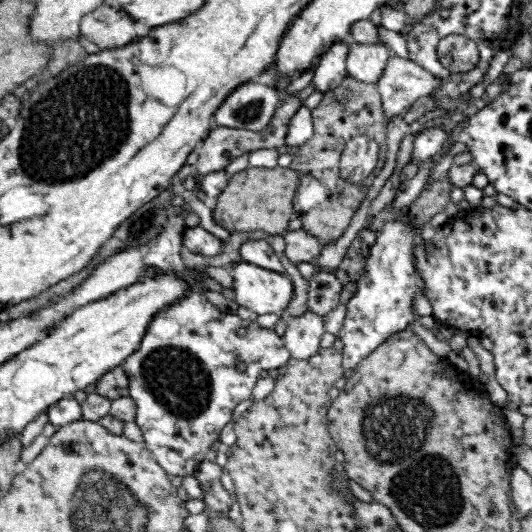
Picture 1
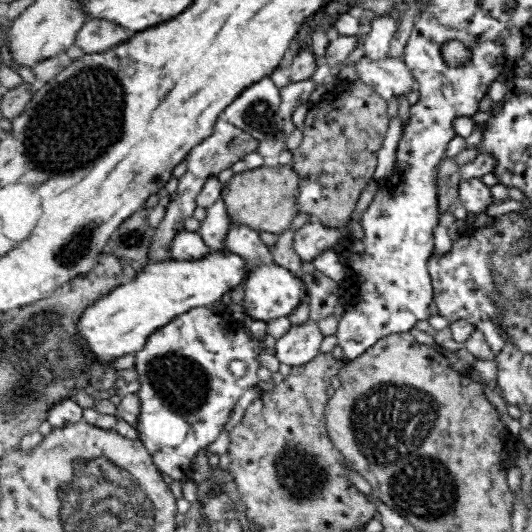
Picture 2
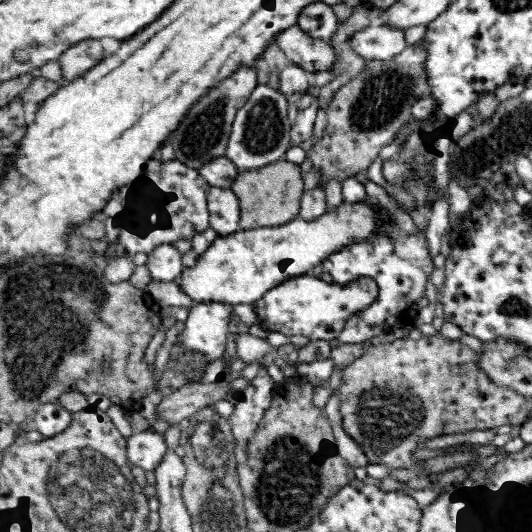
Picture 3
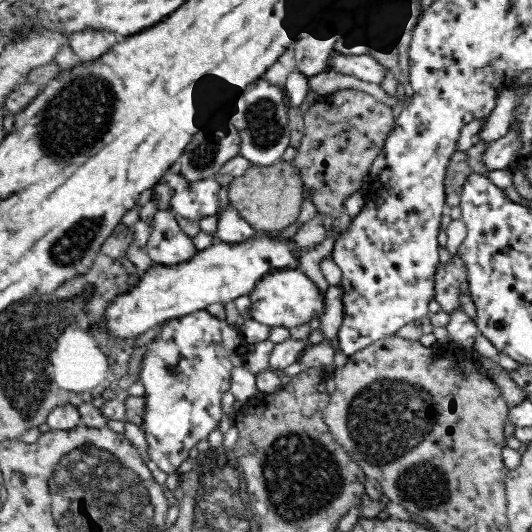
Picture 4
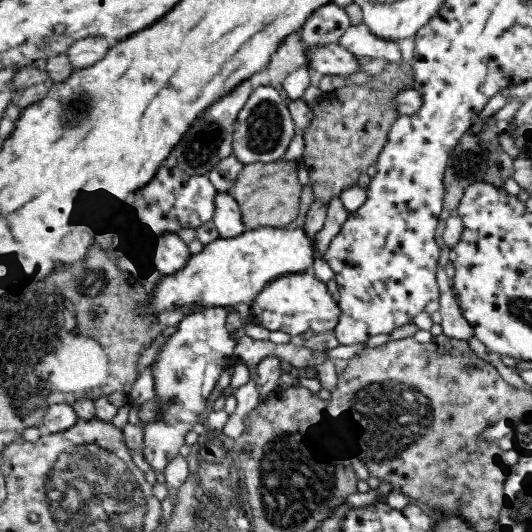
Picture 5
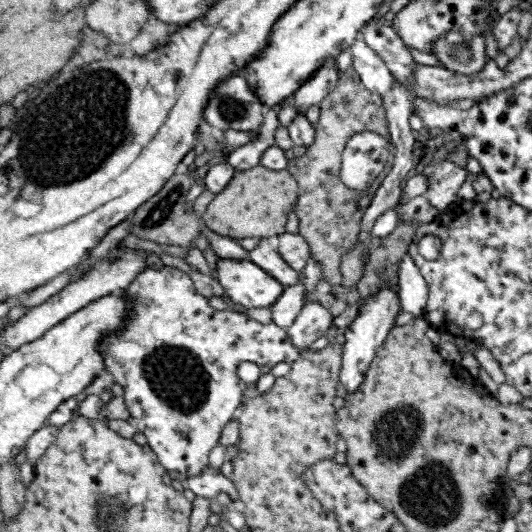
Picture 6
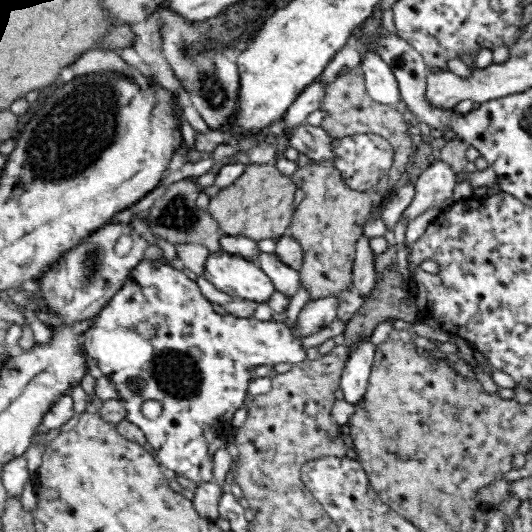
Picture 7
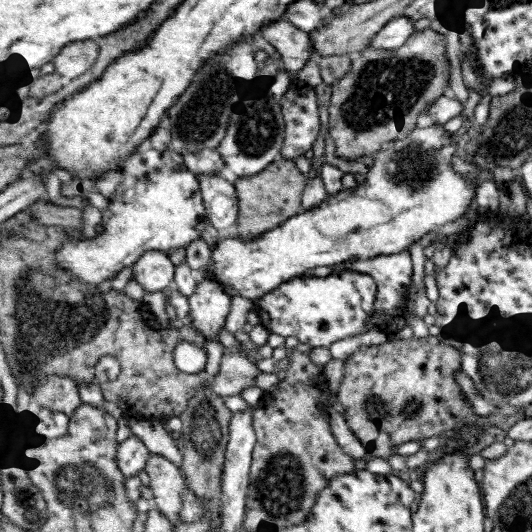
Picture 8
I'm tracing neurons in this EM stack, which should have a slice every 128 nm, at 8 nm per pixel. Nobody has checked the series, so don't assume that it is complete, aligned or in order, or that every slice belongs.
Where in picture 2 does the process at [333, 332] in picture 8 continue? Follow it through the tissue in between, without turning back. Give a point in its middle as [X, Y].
[272, 293]

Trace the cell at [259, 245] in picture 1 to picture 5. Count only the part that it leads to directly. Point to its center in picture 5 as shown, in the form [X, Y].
[228, 218]

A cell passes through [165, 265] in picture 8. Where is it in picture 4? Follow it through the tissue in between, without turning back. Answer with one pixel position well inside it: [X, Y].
[168, 244]

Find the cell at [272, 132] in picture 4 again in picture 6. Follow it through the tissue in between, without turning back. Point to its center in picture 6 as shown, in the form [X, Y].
[234, 106]

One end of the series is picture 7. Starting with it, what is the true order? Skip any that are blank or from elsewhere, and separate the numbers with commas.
7, 6, 1, 2, 4, 5, 3, 8

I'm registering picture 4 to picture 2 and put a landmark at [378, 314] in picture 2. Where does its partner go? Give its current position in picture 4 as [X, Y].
[378, 314]

